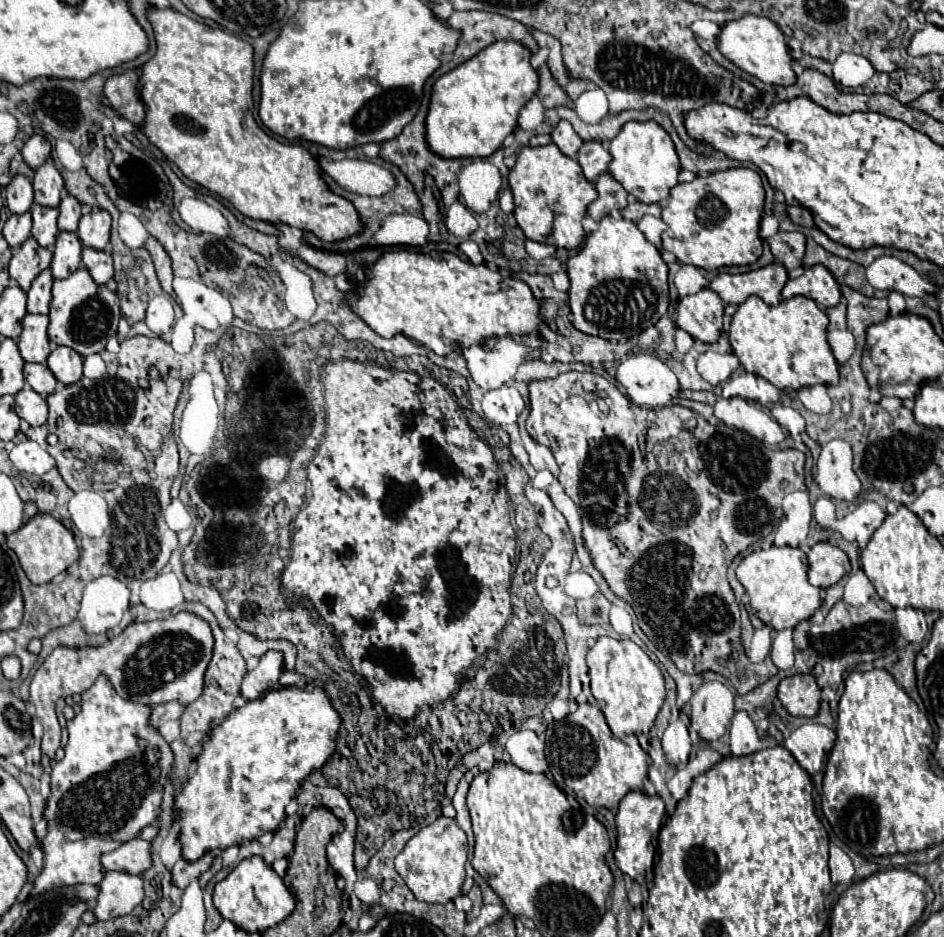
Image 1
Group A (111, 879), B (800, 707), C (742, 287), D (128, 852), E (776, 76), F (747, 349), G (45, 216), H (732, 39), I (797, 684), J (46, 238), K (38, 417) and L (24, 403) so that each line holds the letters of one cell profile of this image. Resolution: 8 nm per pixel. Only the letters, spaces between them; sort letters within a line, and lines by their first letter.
A
B I
C
D
E H
F
G J
K L

